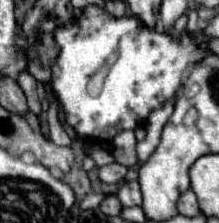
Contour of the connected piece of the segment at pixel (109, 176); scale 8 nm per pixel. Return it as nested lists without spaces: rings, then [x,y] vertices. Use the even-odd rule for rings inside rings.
[[[108,164],[108,166],[102,166],[102,168],[98,170],[98,176],[100,176],[100,180],[106,182],[106,184],[118,184],[118,182],[124,180],[126,168],[120,166],[120,164]]]

